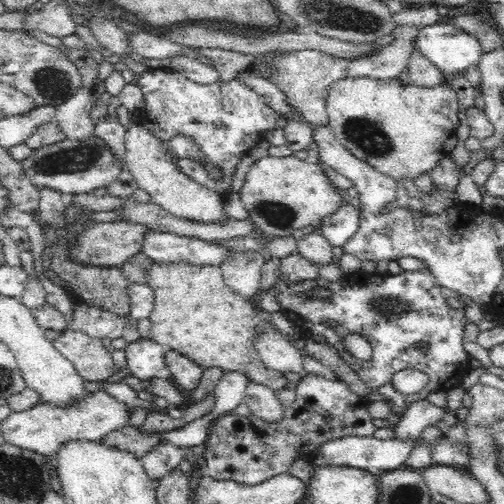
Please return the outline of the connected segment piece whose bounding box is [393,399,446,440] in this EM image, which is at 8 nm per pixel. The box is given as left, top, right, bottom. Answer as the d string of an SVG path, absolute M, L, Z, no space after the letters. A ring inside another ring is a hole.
M427 399L409 404L406 412L402 414L397 424L393 426L394 439L414 440L419 438L420 433L430 425L435 425L441 421L446 414L444 408L438 408Z

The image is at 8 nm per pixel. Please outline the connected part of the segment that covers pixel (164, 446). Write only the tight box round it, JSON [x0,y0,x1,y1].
[141,441,184,480]

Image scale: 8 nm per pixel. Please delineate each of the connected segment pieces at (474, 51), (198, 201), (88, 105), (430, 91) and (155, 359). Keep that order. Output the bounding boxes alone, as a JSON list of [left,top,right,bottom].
[[414,21,483,76],[125,113,230,223],[53,86,95,140],[325,77,460,182],[125,336,166,380]]

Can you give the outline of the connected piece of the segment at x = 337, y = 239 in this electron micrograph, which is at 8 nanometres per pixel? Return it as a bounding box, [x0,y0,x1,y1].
[320,201,359,248]

